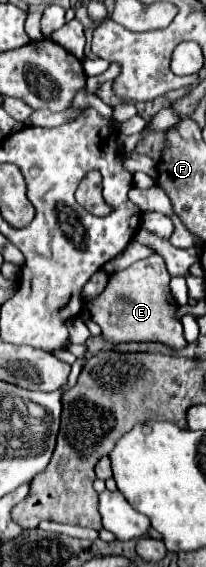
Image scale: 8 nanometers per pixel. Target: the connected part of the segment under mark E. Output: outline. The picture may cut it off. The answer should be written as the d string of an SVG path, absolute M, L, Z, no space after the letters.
M160 256L138 260L126 270L112 274L104 292L90 300L88 310L102 328L102 338L106 342L162 342L172 350L186 348L184 328L180 318L176 318L178 304L170 294L170 274Z

